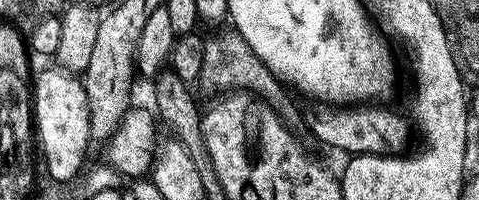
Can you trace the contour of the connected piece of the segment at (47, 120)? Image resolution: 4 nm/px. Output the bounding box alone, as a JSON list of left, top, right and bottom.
[33,68,92,183]

